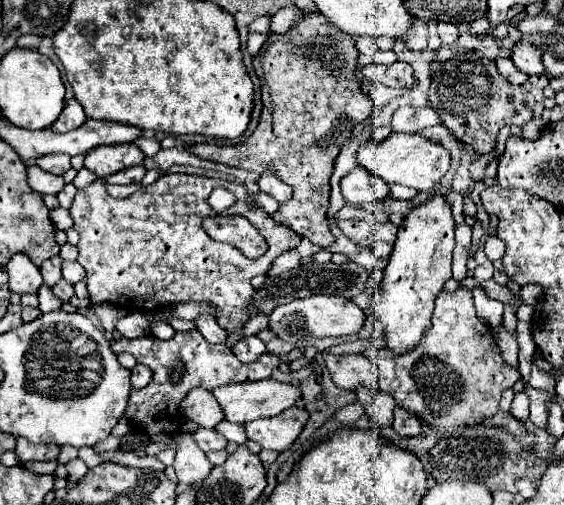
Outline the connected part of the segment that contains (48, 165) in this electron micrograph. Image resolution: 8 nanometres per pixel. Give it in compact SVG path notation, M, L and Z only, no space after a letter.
M43 155L35 161L43 171L53 173L53 175L63 175L65 171L71 169L71 157L69 155Z

